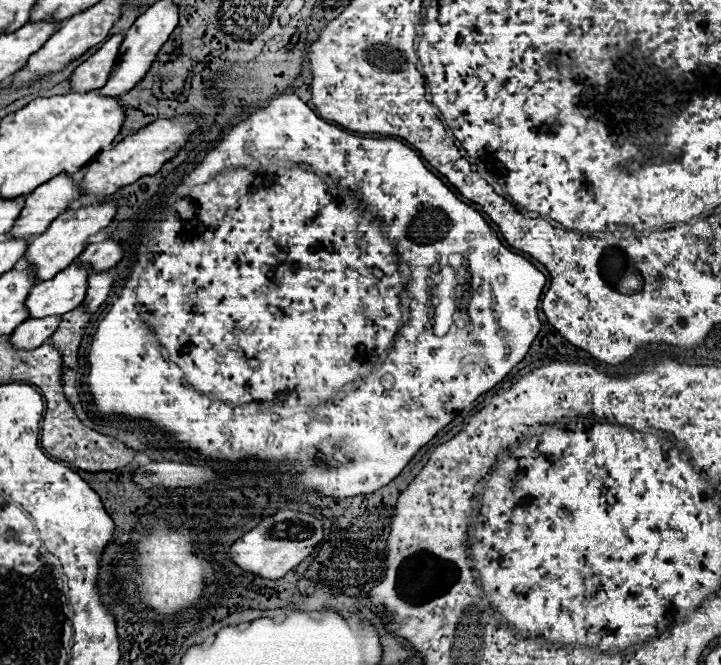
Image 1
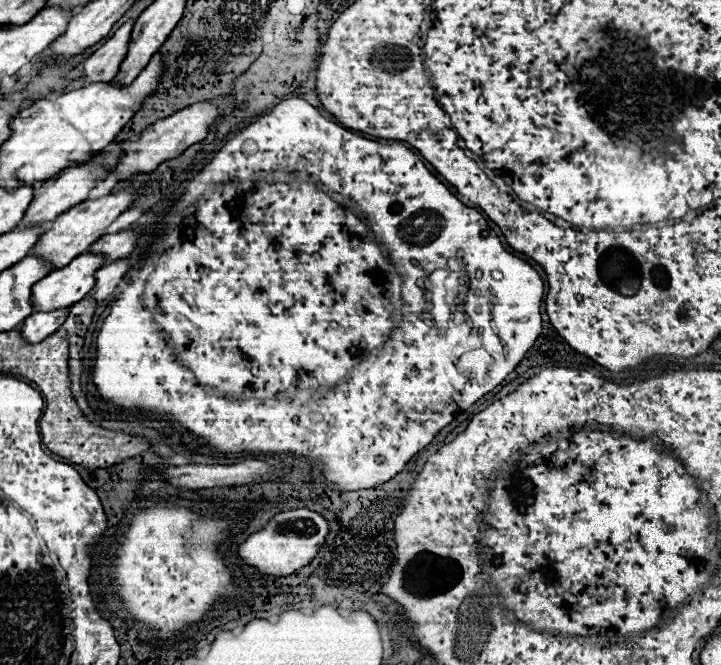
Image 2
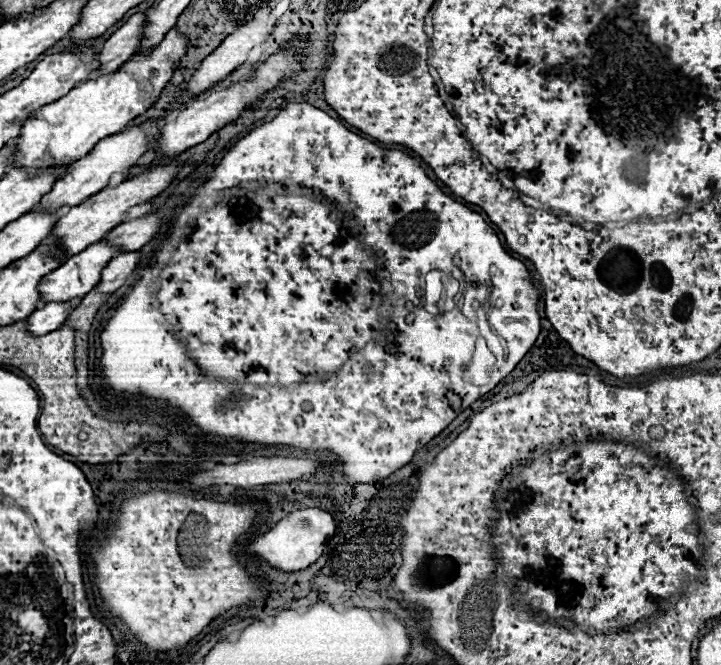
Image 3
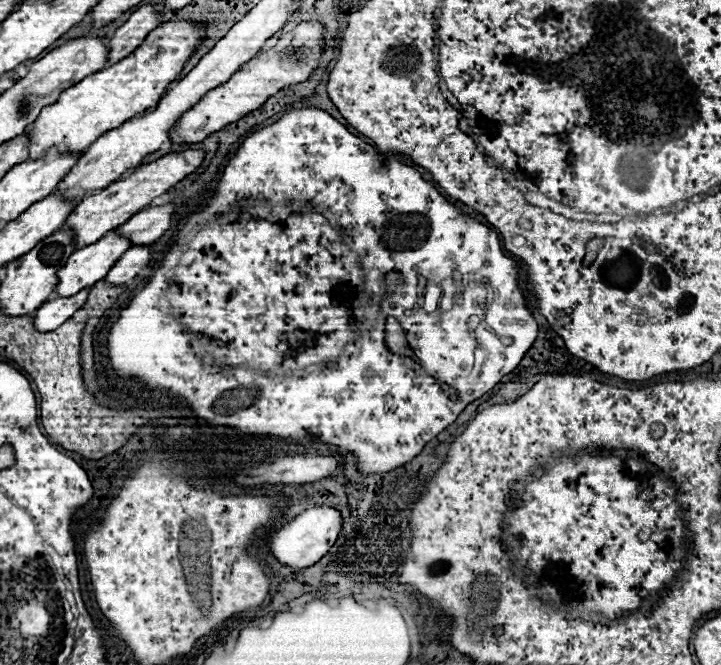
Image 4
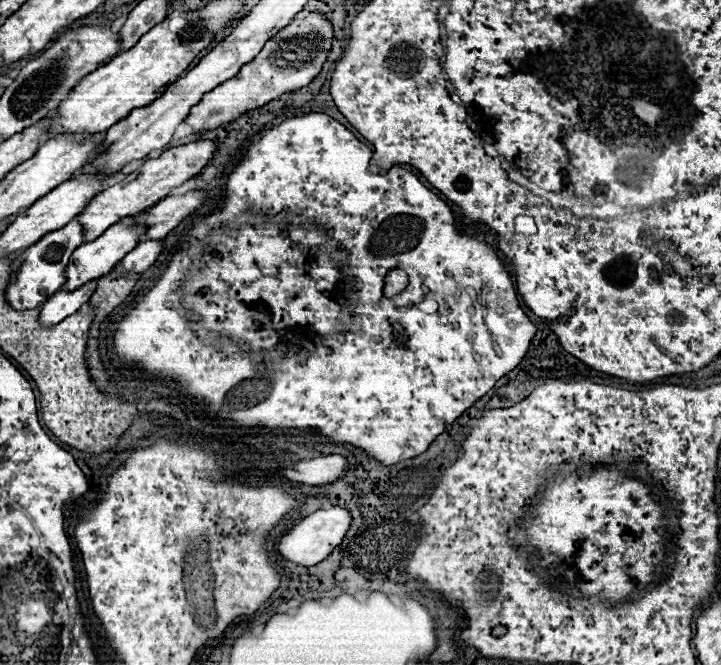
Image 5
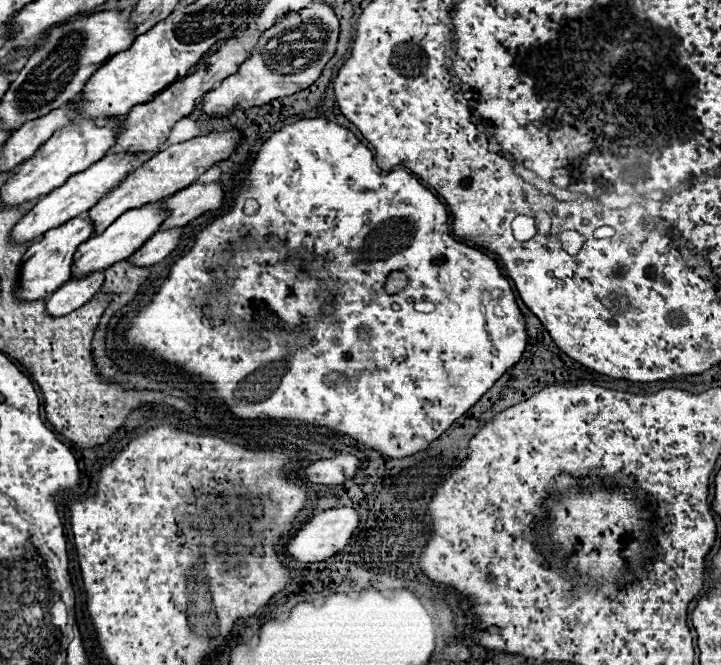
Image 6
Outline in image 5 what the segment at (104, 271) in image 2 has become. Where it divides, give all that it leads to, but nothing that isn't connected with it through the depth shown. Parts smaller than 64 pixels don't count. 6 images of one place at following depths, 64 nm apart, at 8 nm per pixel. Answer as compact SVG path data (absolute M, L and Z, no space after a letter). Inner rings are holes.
M146 240L140 242L132 252L128 252L118 264L124 272L144 272L148 270L164 250L164 240Z

